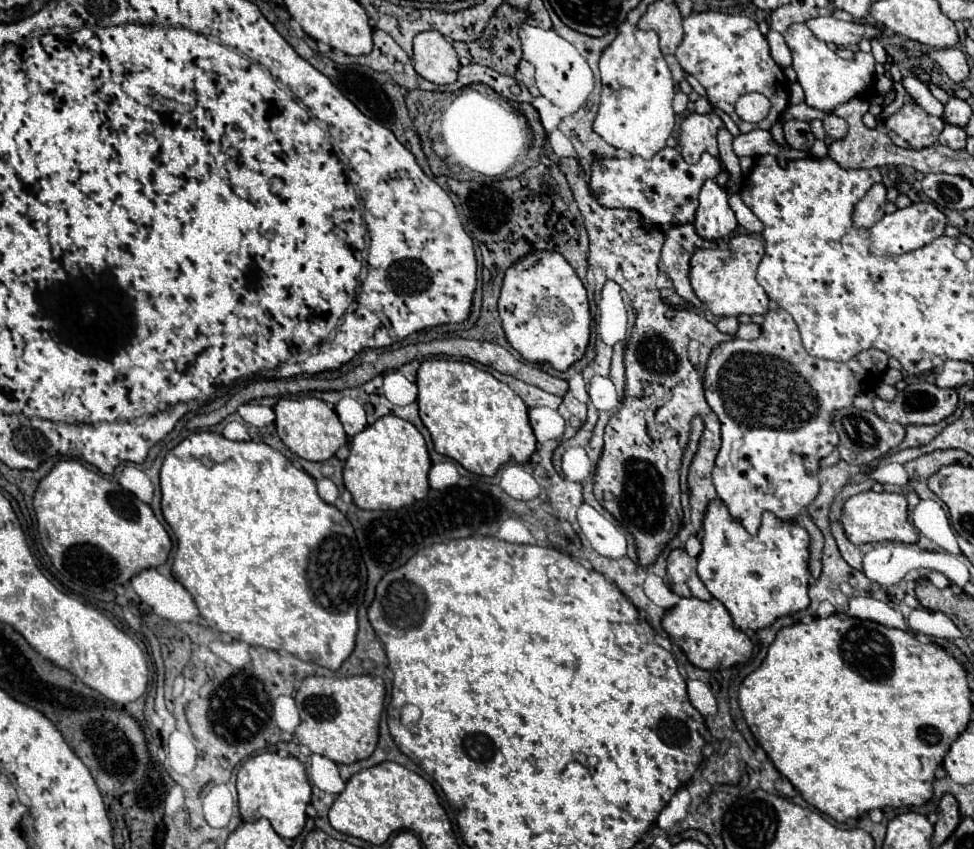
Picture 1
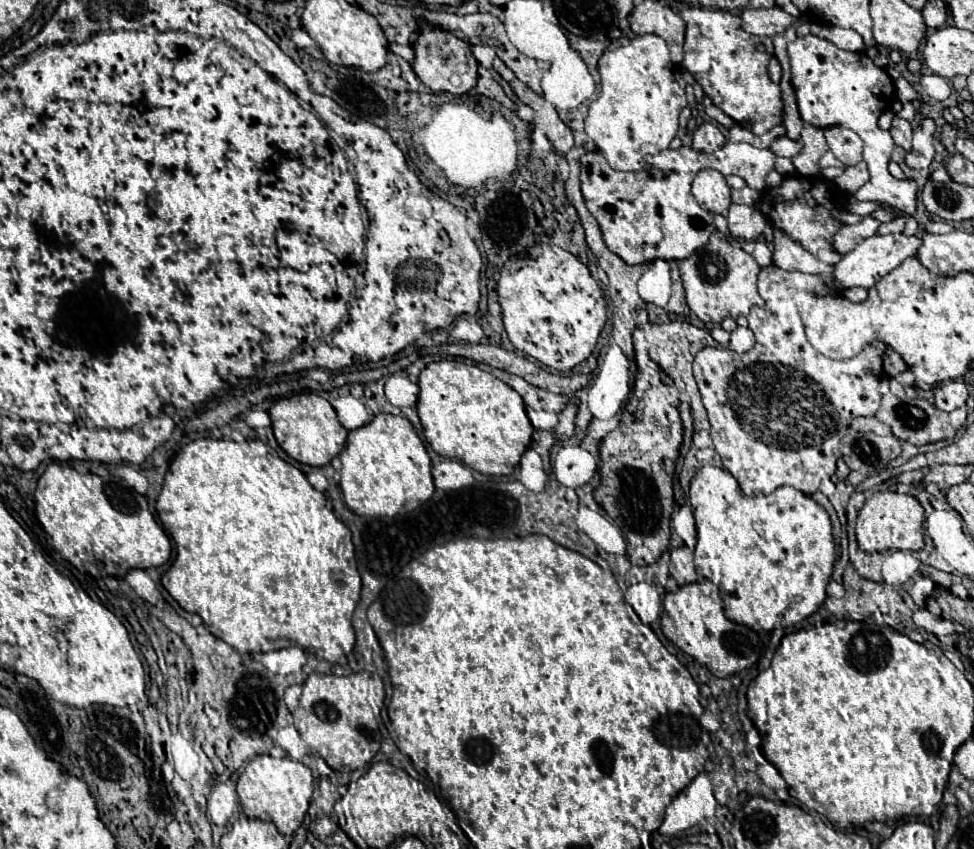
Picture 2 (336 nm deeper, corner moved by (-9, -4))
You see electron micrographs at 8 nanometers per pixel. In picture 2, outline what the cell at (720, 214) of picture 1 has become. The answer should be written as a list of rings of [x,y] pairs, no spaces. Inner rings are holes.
[[[699,171],[691,183],[691,193],[703,209],[727,215],[727,209],[731,205],[731,189],[727,187],[725,177],[719,171]]]

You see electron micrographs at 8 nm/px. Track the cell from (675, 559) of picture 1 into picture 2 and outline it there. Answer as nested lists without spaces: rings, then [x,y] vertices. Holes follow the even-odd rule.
[[[677,547],[671,551],[671,565],[669,565],[669,573],[671,577],[679,583],[679,585],[687,585],[687,583],[697,583],[703,577],[697,575],[695,567],[693,567],[693,551],[689,547]]]

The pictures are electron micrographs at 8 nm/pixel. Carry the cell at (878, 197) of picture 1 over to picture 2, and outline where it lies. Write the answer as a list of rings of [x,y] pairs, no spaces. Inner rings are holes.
[[[865,217],[861,223],[857,225],[843,225],[837,235],[833,235],[833,249],[841,255],[849,253],[861,239],[867,239],[869,235],[873,235],[877,231],[881,223],[875,221],[873,217]]]

